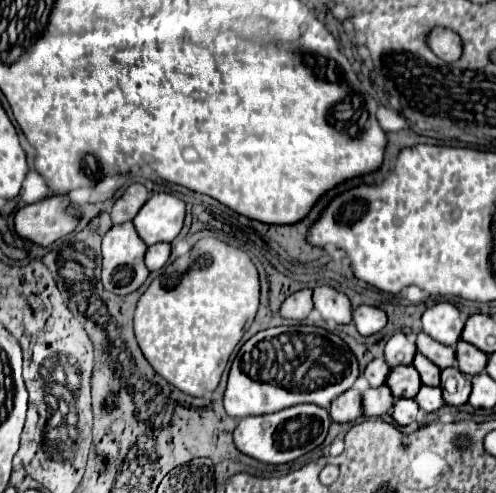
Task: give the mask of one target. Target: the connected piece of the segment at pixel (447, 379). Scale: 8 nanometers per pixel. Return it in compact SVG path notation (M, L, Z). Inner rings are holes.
M446 368L442 370L442 392L446 404L466 404L468 396L472 392L472 382L464 378L464 374L458 368Z

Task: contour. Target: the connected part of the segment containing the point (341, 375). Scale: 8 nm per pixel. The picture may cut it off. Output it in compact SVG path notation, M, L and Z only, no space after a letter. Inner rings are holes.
M308 324L268 328L240 348L230 368L224 408L232 418L270 414L302 402L328 408L336 396L352 388L358 374L358 360L338 334Z

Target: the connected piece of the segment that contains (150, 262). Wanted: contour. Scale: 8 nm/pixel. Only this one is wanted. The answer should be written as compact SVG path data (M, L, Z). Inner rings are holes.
M160 242L148 248L146 252L146 266L148 270L160 270L170 258L170 244L168 242Z

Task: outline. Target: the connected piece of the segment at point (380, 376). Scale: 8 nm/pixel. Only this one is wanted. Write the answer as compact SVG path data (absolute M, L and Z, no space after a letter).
M376 358L376 360L372 360L372 362L366 366L364 376L368 378L370 386L372 386L372 388L376 388L376 386L382 386L382 384L386 382L386 378L388 378L388 372L390 372L390 370L392 370L392 368L388 366L388 362L386 362L384 358Z

